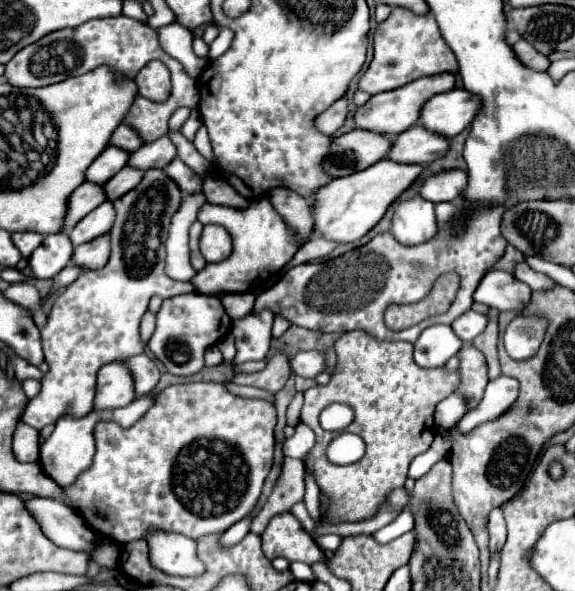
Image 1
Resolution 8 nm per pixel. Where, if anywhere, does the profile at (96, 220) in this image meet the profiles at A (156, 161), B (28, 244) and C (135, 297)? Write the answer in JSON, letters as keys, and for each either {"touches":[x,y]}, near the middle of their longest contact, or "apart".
{"A":"apart","B":"apart","C":{"touches":[114,217]}}

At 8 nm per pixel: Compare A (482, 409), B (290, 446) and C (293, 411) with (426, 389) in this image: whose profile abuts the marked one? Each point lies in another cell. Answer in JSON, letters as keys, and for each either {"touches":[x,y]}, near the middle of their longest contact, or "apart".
{"A":{"touches":[479,402]},"B":{"touches":[314,435]},"C":{"touches":[302,406]}}

